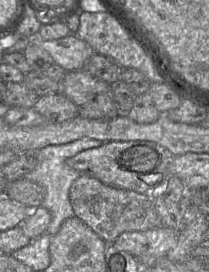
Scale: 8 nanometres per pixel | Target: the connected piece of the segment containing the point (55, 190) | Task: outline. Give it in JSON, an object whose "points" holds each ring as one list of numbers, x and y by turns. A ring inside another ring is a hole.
{"points":[[81,138,64,144,49,145,35,152,37,164,24,178,40,184,45,189,45,197,41,206,48,209,51,214,51,222,46,231,49,235,55,235,63,222,74,216,74,211,69,199,69,190,72,183,81,173,69,167,67,160,83,150,96,148,102,144,103,142,101,140]]}

